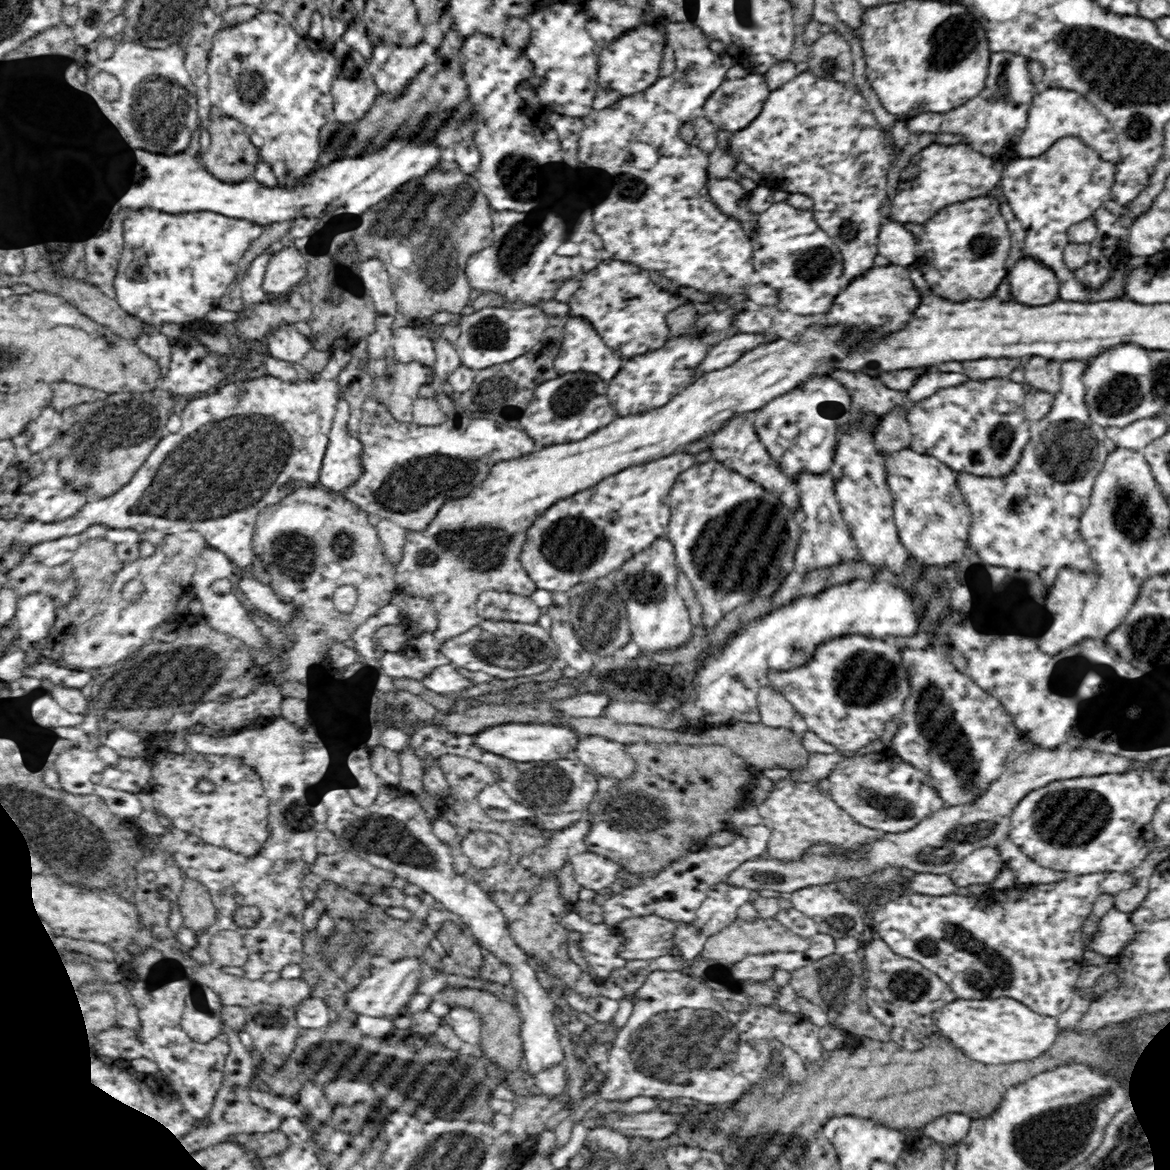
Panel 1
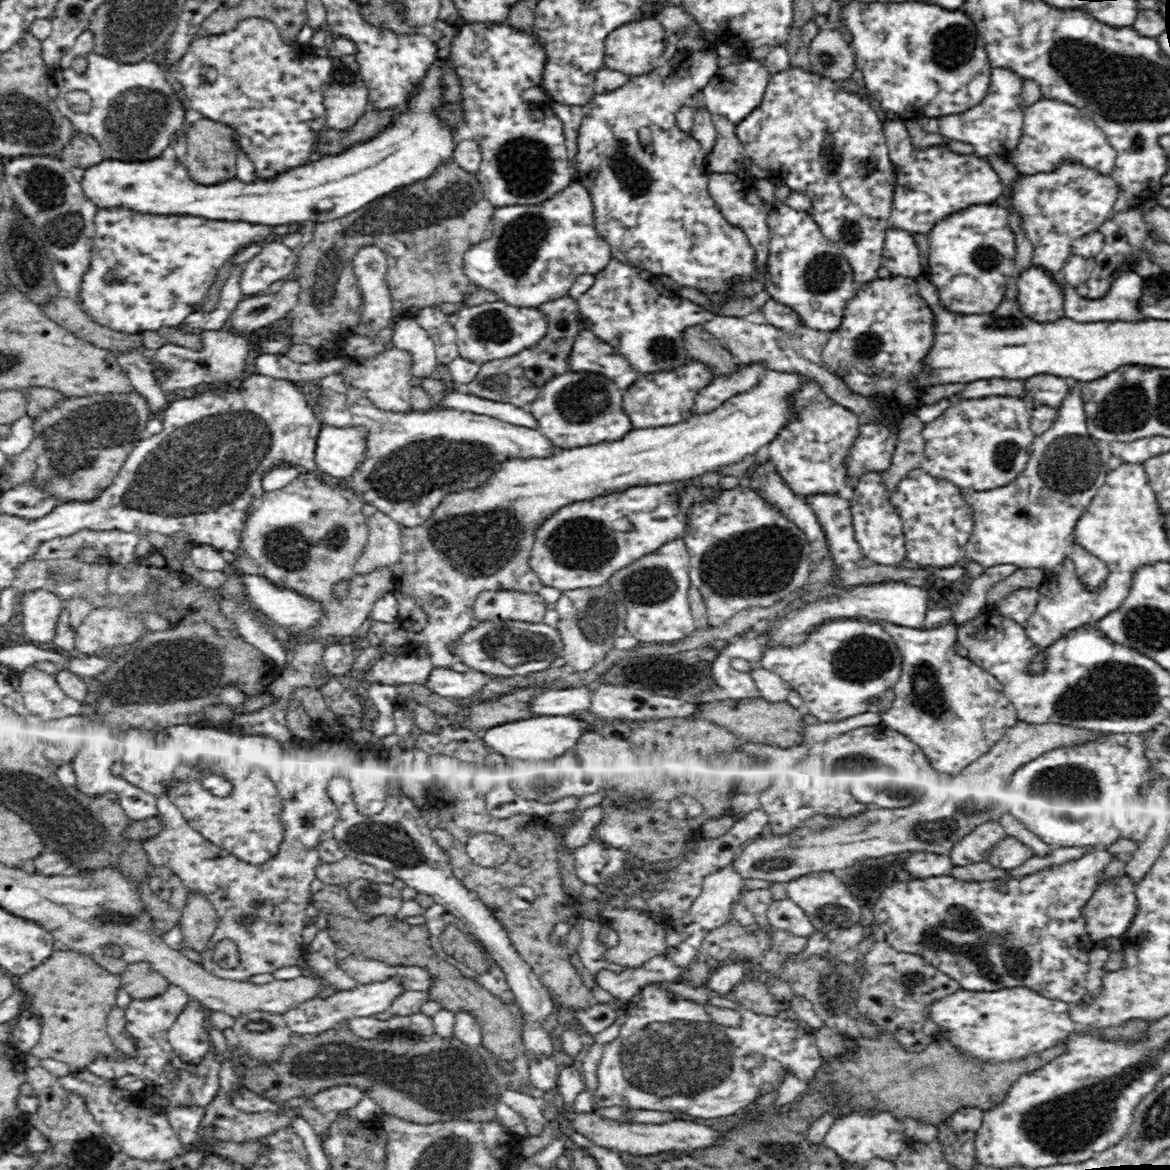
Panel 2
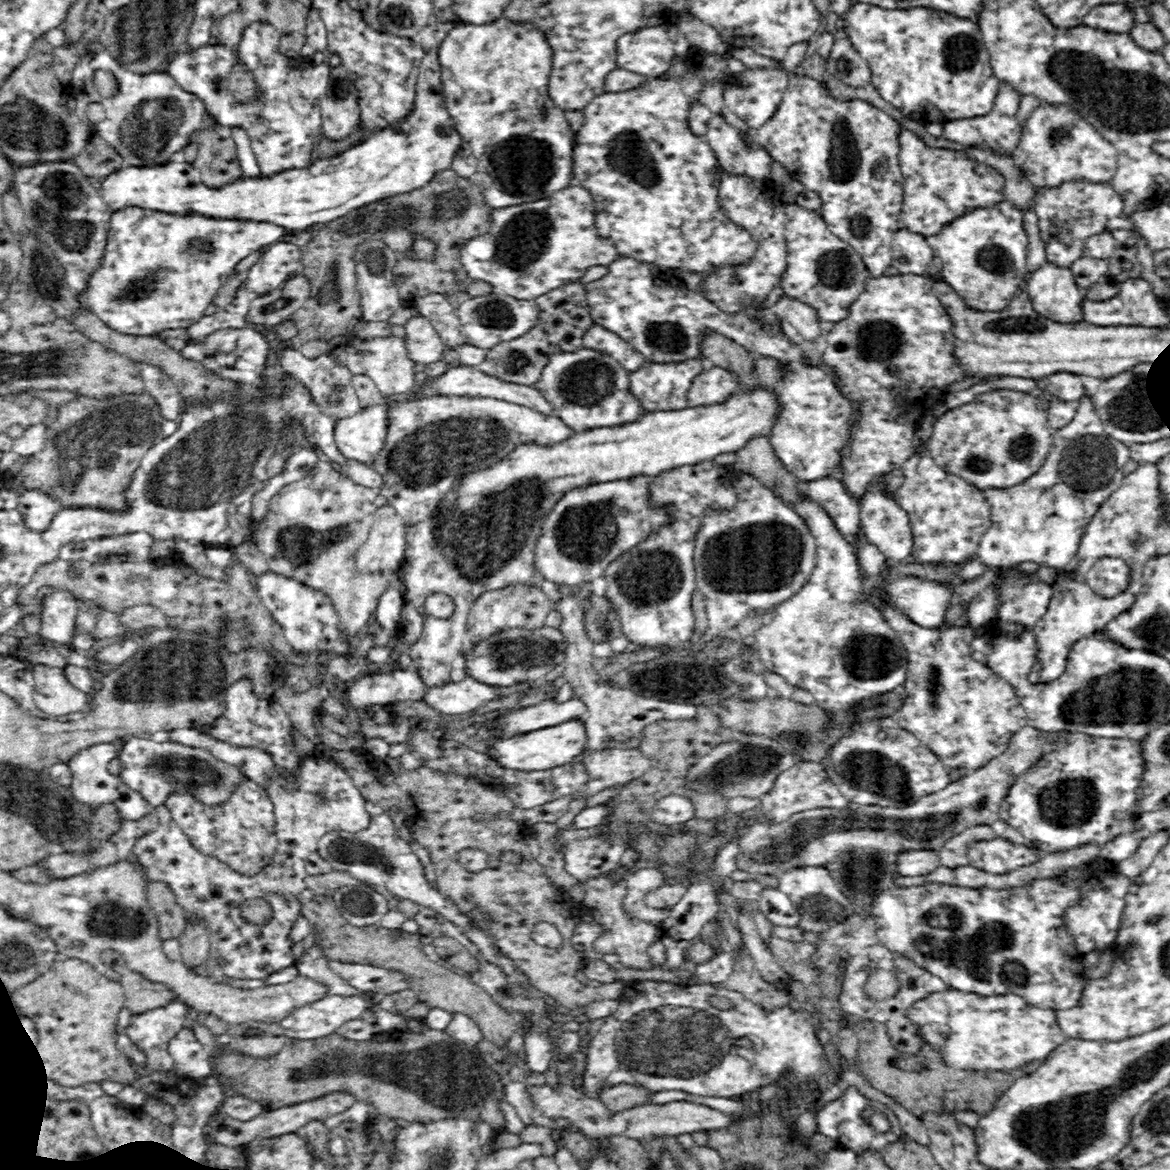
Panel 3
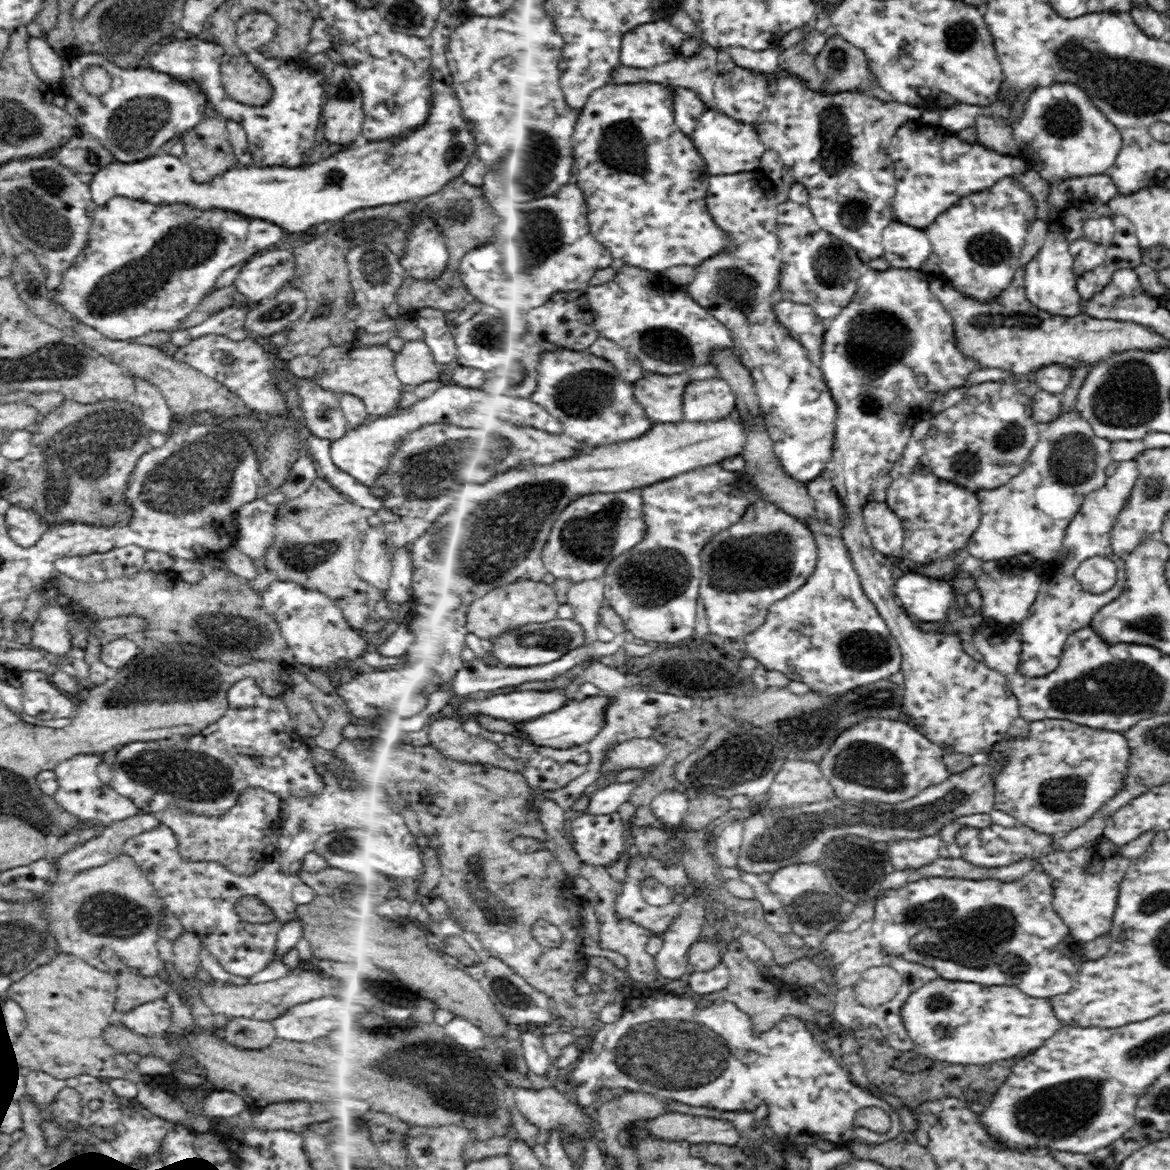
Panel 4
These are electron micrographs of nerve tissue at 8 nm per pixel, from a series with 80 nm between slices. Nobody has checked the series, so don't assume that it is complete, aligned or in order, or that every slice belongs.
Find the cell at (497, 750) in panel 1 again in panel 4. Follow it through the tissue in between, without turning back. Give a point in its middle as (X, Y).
(576, 725)

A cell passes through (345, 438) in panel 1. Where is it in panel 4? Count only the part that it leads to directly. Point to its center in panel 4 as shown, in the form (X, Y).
(365, 452)

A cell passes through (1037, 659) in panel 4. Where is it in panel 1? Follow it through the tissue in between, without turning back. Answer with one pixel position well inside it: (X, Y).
(1129, 528)

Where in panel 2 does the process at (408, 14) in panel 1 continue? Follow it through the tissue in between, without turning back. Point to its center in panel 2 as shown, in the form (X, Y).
(379, 10)

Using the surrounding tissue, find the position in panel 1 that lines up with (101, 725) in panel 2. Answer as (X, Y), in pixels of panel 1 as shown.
(91, 731)

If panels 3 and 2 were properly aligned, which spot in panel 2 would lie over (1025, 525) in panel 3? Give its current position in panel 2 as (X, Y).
(1007, 527)

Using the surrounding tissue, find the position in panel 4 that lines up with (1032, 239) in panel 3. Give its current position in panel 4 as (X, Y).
(1030, 229)

